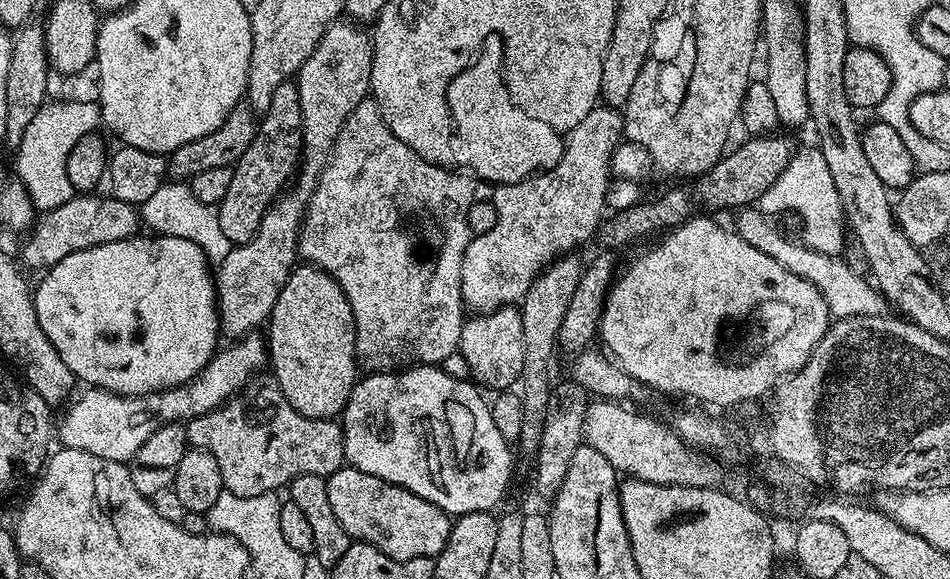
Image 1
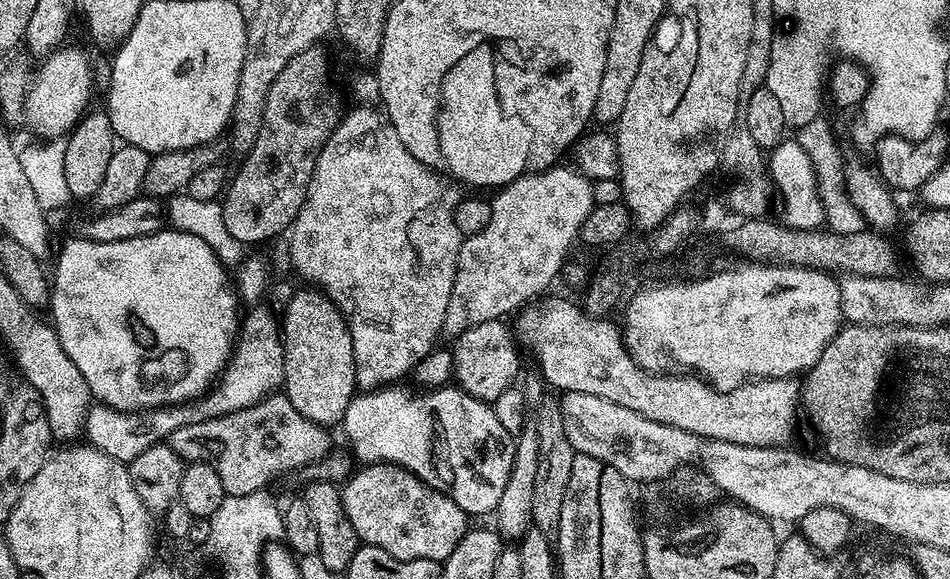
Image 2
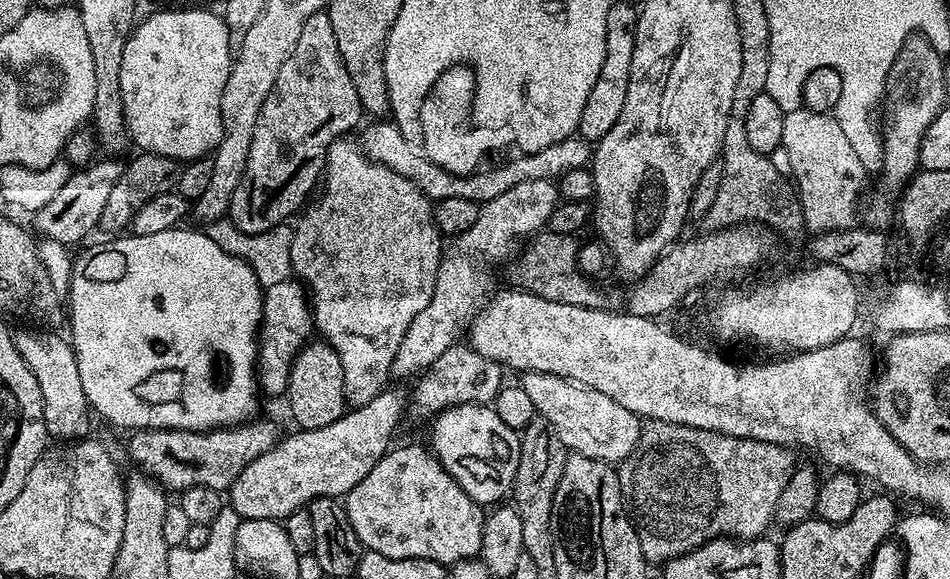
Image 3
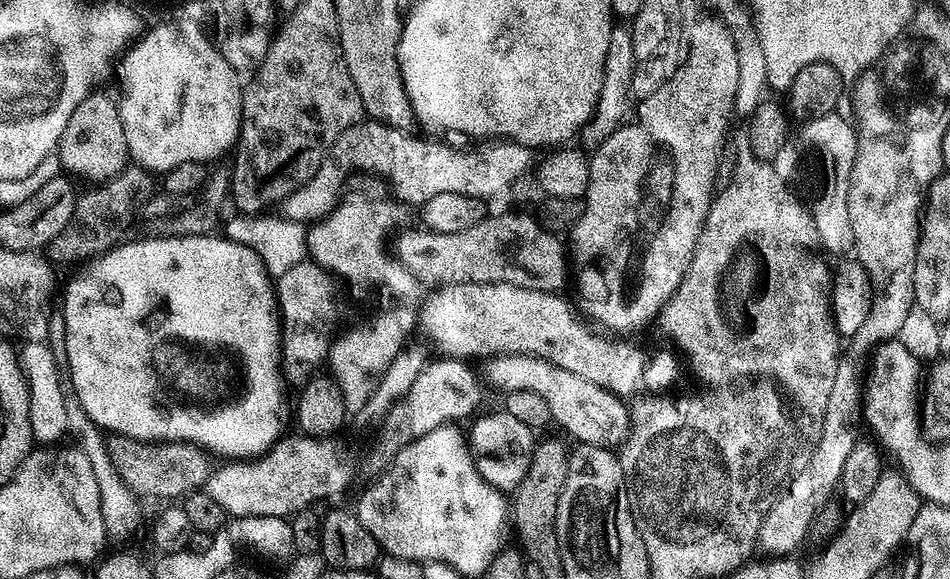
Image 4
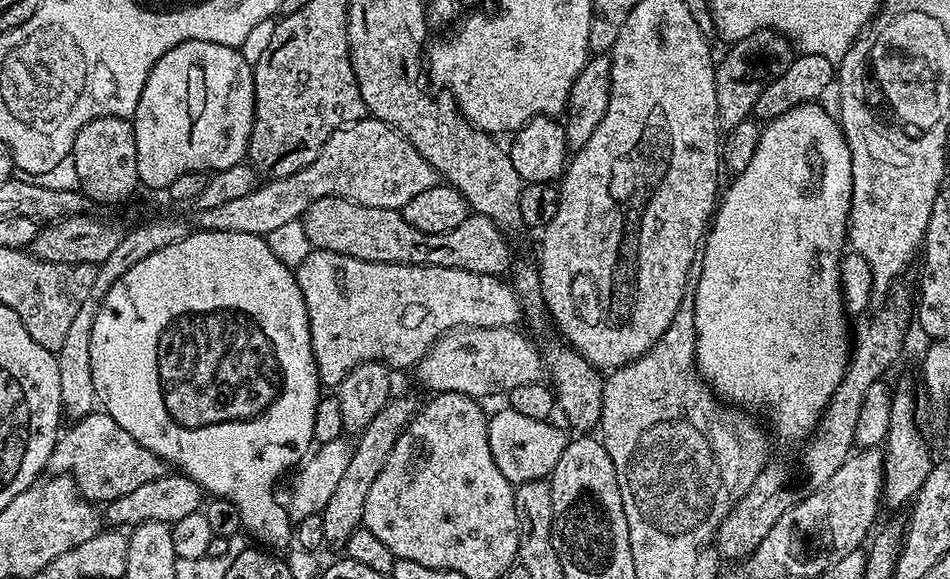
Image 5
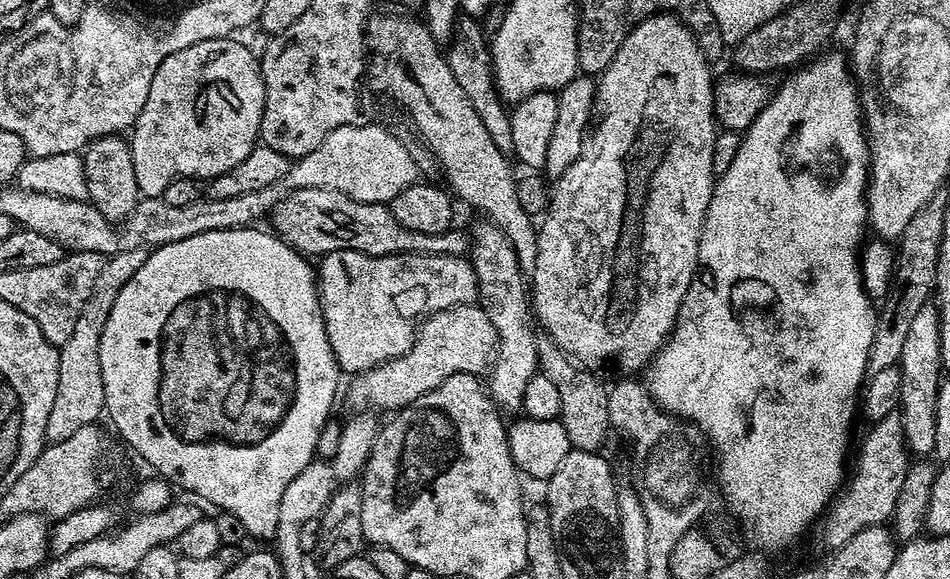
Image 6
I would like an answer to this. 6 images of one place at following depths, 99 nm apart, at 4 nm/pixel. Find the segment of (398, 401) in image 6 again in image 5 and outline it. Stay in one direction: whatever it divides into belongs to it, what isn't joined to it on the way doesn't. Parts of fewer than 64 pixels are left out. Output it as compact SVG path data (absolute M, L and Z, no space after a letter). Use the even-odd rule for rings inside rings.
M462 328L444 333L420 359L414 375L429 388L429 393L461 392L485 398L507 394L518 386L535 384L545 375L541 349L522 333L510 328Z

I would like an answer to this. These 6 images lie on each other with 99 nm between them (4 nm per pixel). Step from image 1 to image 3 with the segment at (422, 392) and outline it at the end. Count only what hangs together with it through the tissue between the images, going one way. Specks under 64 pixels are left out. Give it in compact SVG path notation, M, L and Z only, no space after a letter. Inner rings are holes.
M459 404L439 413L431 421L431 451L446 471L452 475L454 482L470 494L470 498L481 506L496 506L511 493L512 483L520 461L520 436L517 429L506 426L502 418L498 418L495 407L486 404Z

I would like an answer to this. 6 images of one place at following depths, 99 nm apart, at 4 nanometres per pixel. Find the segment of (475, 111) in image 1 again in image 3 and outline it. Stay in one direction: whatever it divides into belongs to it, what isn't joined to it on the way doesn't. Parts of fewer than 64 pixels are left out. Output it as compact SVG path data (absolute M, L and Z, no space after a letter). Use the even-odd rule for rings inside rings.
M459 64L450 70L443 72L434 82L434 86L428 91L428 97L422 102L420 111L420 121L422 130L419 139L424 140L422 151L430 162L442 166L447 172L453 172L455 176L467 176L479 169L480 164L495 148L500 148L504 144L505 133L491 126L475 126L471 128L468 125L468 119L473 119L474 109L472 107L472 94L476 90L476 80L466 64Z

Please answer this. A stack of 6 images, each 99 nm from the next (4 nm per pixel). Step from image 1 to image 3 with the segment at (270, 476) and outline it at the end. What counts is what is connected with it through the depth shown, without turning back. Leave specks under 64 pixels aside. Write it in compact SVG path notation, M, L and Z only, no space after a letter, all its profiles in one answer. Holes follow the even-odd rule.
M253 419L246 424L238 424L230 428L214 428L203 432L194 430L182 430L181 428L145 428L131 433L128 440L128 456L136 463L135 467L153 480L159 480L165 489L179 494L185 492L190 486L210 486L218 493L231 489L232 484L266 450L276 445L278 433L276 428L268 420Z

